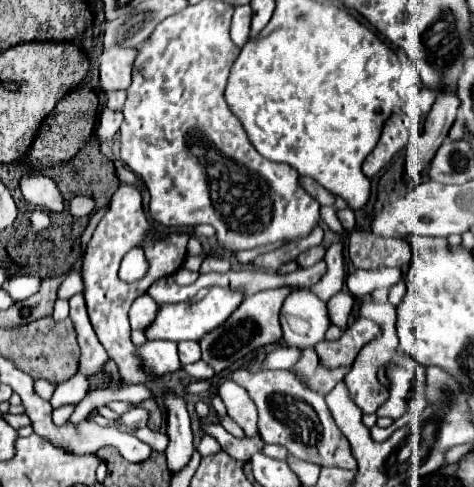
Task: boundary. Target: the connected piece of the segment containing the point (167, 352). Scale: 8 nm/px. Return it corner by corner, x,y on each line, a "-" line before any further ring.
151,340
145,346
137,348
137,354
143,360
143,366
153,370
157,376
167,376
179,370
179,356
177,356
177,342
171,340

